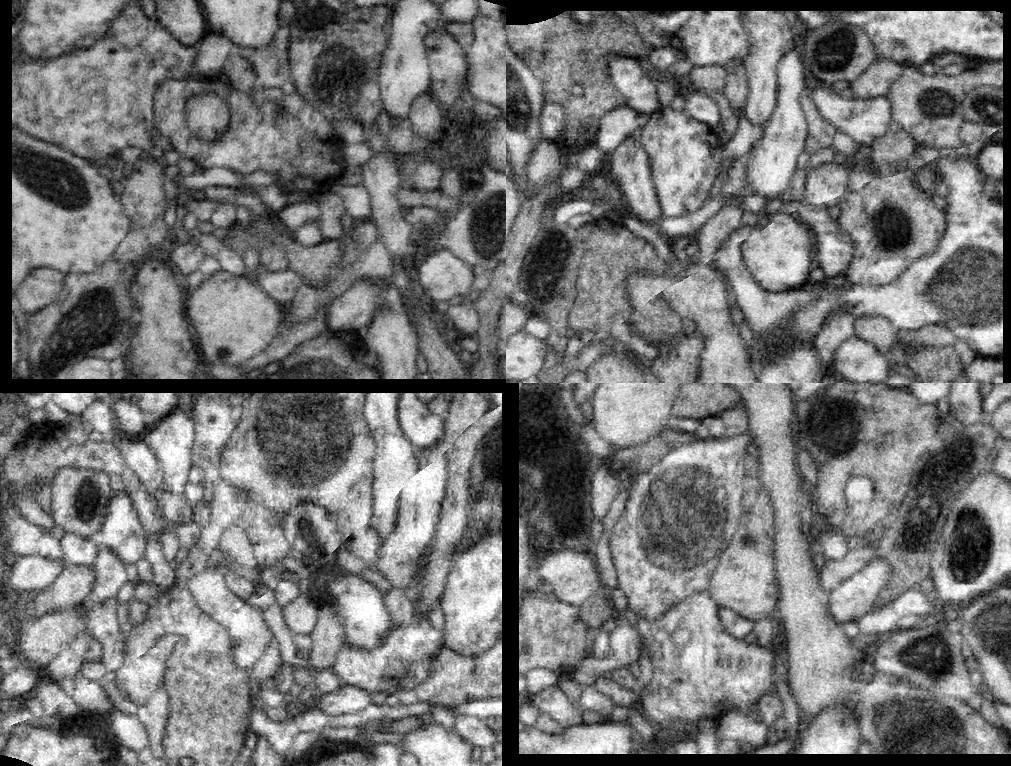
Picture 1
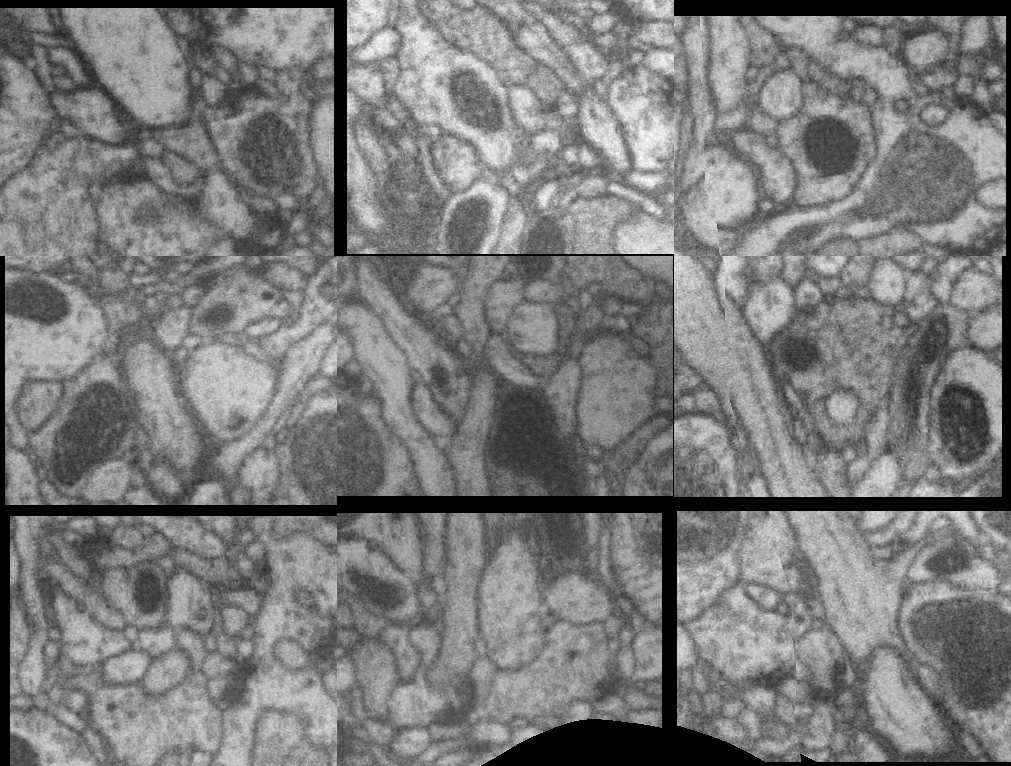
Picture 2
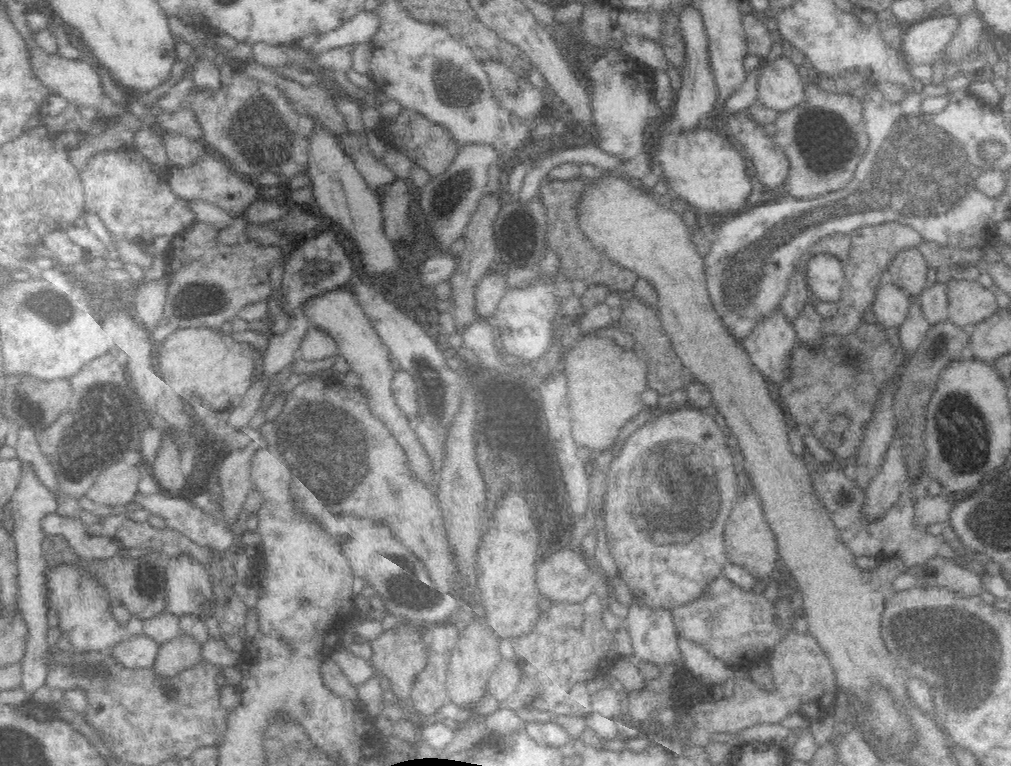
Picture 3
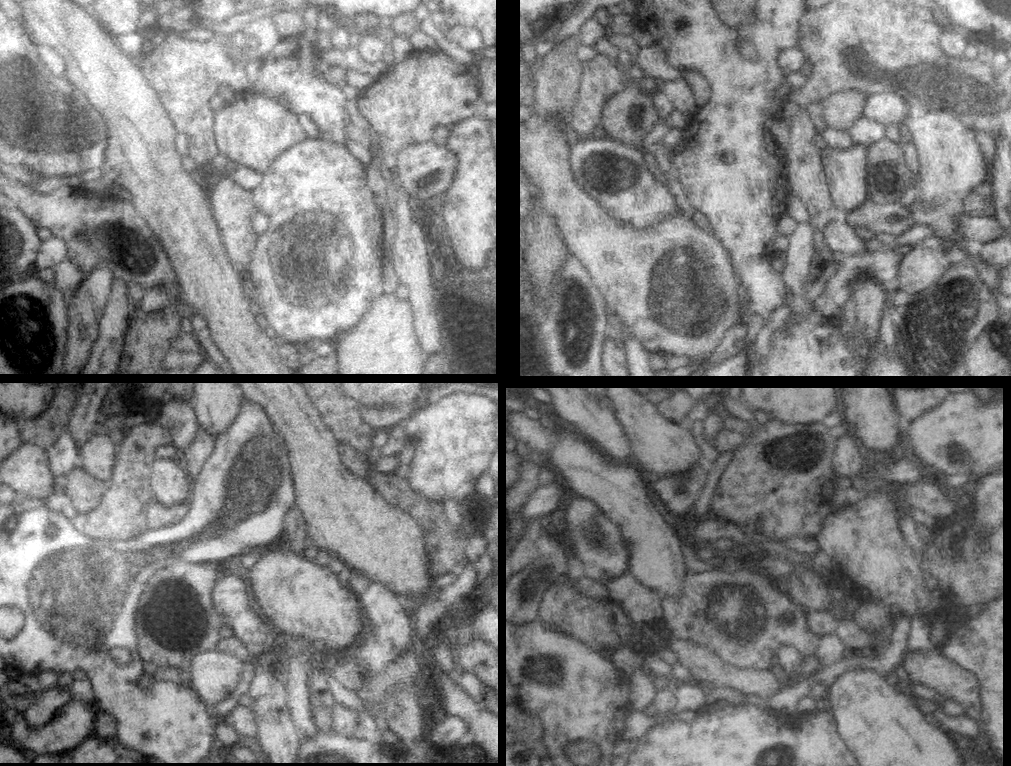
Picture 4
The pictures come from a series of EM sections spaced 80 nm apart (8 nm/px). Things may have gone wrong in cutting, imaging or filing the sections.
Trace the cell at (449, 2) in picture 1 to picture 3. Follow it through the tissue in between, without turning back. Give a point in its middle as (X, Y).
(361, 29)

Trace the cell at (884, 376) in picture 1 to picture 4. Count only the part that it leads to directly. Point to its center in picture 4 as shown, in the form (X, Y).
(169, 484)

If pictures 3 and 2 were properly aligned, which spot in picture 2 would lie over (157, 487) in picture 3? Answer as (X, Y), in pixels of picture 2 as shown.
(150, 485)

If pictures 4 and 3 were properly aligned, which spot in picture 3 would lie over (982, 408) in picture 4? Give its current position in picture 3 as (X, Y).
(34, 356)

